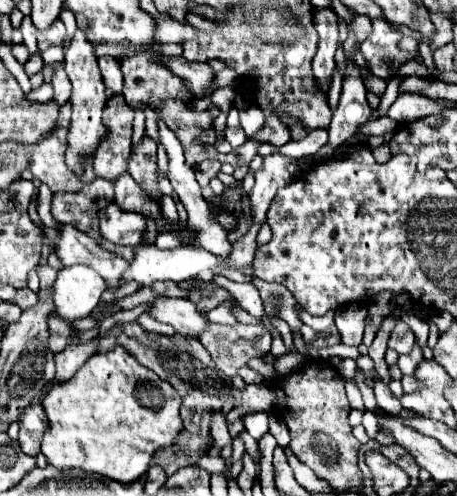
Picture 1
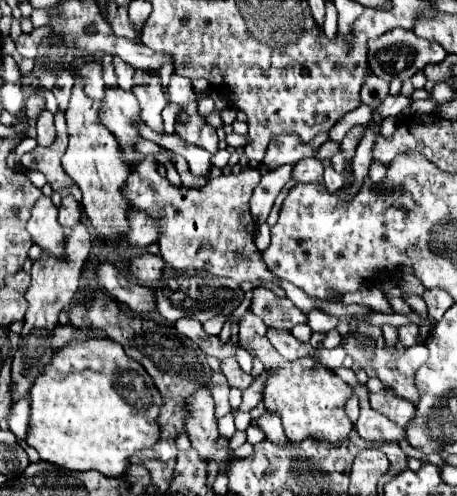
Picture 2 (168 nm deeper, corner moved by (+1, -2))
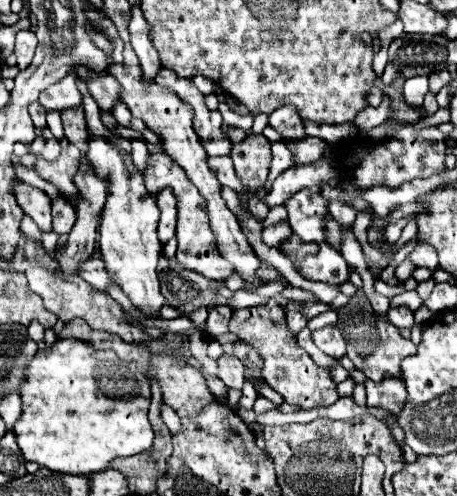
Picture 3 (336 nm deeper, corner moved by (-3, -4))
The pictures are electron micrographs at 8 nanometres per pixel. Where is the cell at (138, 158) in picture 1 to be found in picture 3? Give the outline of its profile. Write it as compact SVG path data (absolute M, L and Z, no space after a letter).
M102 70L102 72L100 72L96 78L92 78L92 80L88 78L86 84L88 84L88 90L92 92L94 100L98 102L98 106L100 106L102 110L108 110L108 112L110 112L110 106L120 100L120 98L118 98L118 82L116 82L116 78L114 78L108 70Z

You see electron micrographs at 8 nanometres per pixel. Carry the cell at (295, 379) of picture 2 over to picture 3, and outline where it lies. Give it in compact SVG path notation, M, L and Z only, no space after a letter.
M268 300L266 306L260 308L246 308L236 310L230 318L230 332L242 338L244 342L252 344L264 358L262 376L270 388L280 392L288 404L298 404L302 410L328 406L338 400L336 384L332 382L326 368L318 366L306 350L302 350L298 344L294 344L294 334L286 326L284 310L274 302Z

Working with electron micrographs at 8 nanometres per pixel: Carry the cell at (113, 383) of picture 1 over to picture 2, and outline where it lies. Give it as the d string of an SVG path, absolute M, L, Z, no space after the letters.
M92 338L80 344L68 344L56 352L44 372L30 388L30 434L28 446L38 450L40 458L66 470L98 470L106 478L122 478L136 450L152 448L160 440L158 414L164 400L142 364L128 358L124 348L108 338Z

